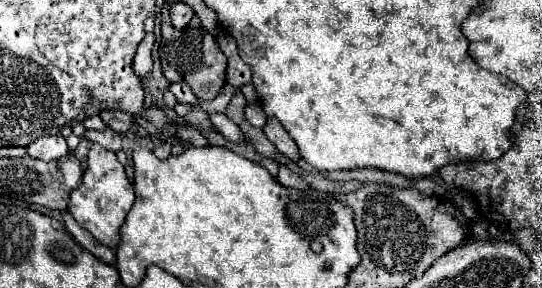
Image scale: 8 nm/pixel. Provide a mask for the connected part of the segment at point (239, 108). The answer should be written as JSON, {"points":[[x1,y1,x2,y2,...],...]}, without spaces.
{"points":[[237,90,237,94,231,98,231,102,229,102,227,110,225,110,225,116,227,116,229,120,233,120,237,126,249,126,245,114,243,114,245,104,247,104,247,102,245,102,245,96,241,94,241,90]]}

